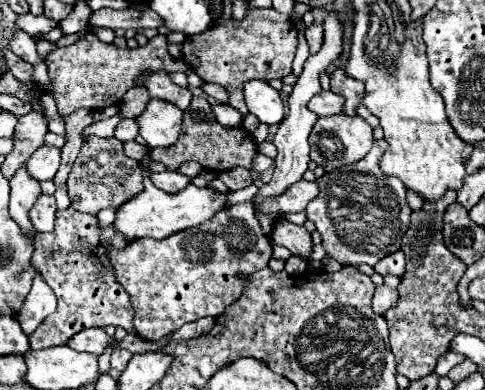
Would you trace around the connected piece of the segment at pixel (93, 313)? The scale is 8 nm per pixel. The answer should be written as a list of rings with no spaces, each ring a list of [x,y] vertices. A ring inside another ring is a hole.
[[[67,208],[65,212],[57,212],[55,230],[51,234],[35,234],[33,242],[35,252],[31,264],[43,274],[45,282],[57,296],[55,314],[47,316],[29,336],[33,350],[67,344],[67,340],[81,332],[85,326],[105,328],[113,324],[125,328],[127,332],[133,330],[133,306],[129,294],[117,284],[109,262],[109,246],[123,248],[127,244],[121,236],[115,234],[113,226],[99,232],[95,216]]]

